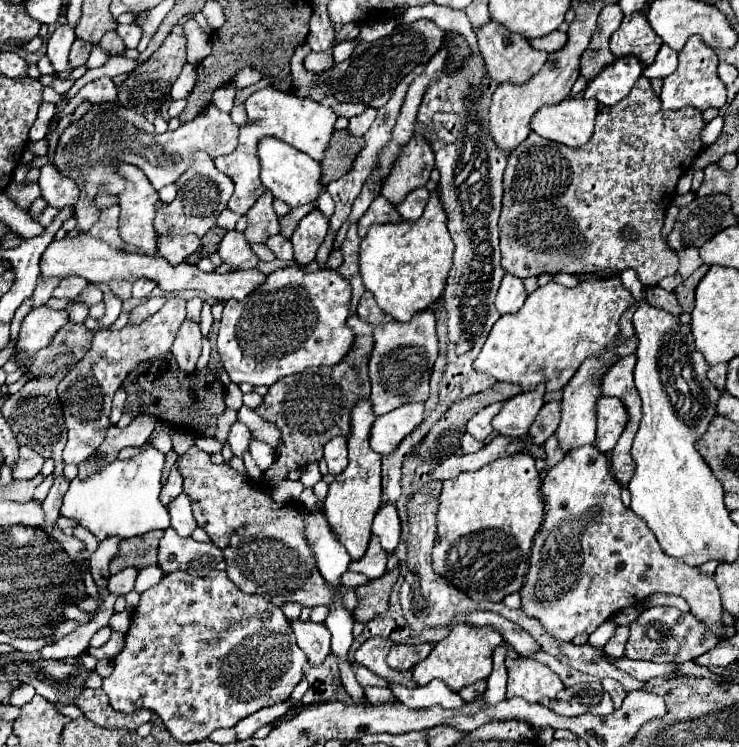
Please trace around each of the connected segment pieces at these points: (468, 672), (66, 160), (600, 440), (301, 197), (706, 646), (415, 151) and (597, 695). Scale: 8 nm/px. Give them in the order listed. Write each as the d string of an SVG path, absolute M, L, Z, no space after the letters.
M455 623L451 627L449 635L435 643L429 657L419 661L413 667L415 683L427 685L433 679L443 679L449 689L459 691L461 687L467 687L479 679L487 679L491 675L491 669L493 669L493 661L491 661L493 649L501 643L503 643L503 637L499 633L495 633L495 629L477 629L477 625Z
M103 103L93 105L77 125L65 129L57 145L55 165L63 175L75 181L83 177L87 183L87 195L91 199L95 199L101 189L105 189L109 195L119 195L123 191L125 179L117 175L115 163L137 165L159 191L161 187L175 183L191 167L193 155L197 151L205 151L213 159L231 153L237 147L237 135L239 125L231 121L229 113L219 111L215 105L209 105L203 115L197 115L177 131L157 135L153 131L153 125L133 109L121 107L117 103Z
M601 397L597 403L597 441L595 445L603 453L611 453L617 445L625 425L627 425L627 409L615 397Z
M265 137L259 143L257 151L261 159L261 181L273 193L275 199L281 199L291 207L299 207L305 203L317 203L321 191L325 191L325 185L321 183L323 169L317 161L313 161L309 155L297 151L295 147L275 137Z
M649 607L631 625L625 645L625 657L643 661L683 663L707 653L717 645L717 637L691 613L683 613L675 607Z
M413 135L409 143L403 145L401 157L393 163L393 169L381 187L381 195L391 203L401 203L409 191L423 187L429 181L433 167L433 151L427 139L423 135Z
M601 683L571 685L571 687L565 687L559 697L555 699L543 697L543 701L539 703L565 717L577 717L585 713L591 713L591 715L613 713L613 701Z

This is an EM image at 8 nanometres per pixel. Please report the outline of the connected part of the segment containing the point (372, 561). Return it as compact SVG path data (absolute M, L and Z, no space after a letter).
M373 535L363 561L351 561L349 569L359 571L369 579L377 579L385 573L385 565L387 565L387 551L383 551L383 547L379 545L379 539Z

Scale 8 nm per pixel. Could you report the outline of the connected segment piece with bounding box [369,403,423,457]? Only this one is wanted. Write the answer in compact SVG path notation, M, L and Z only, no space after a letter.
M407 403L399 409L381 415L373 421L371 427L371 449L379 455L391 455L403 437L407 437L423 421L423 403Z

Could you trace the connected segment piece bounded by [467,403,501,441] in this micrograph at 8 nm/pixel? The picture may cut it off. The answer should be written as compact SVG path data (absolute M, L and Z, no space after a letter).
M493 403L493 405L481 409L481 411L467 423L467 433L471 433L471 435L473 435L475 439L479 439L479 441L485 441L485 439L491 435L491 431L493 431L491 421L493 421L495 413L499 413L499 409L501 409L501 403Z

